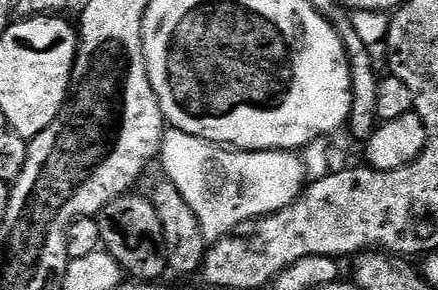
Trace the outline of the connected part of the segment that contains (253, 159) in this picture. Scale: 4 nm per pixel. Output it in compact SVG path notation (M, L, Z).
M168 128L159 154L168 180L172 181L197 217L206 242L216 243L244 221L286 209L297 200L295 191L275 191L273 159L267 149L237 150Z

